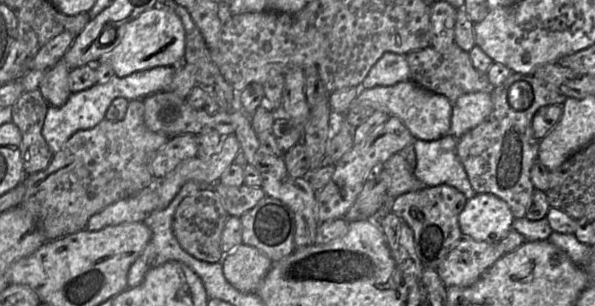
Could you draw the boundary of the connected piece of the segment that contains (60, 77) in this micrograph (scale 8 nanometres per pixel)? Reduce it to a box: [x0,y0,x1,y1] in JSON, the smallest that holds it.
[39,61,71,107]

